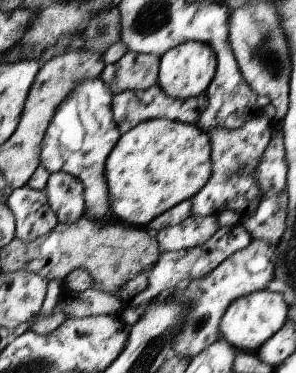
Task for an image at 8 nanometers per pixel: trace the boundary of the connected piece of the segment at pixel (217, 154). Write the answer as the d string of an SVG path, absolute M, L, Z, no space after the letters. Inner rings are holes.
M261 113L238 130L207 132L210 146L212 146L212 174L210 174L208 184L196 196L189 198L190 204L192 204L191 216L202 216L202 218L217 216L219 210L238 212L242 219L254 214L262 200L262 192L252 174L254 174L254 168L260 164L260 158L272 140L273 125L274 122Z

